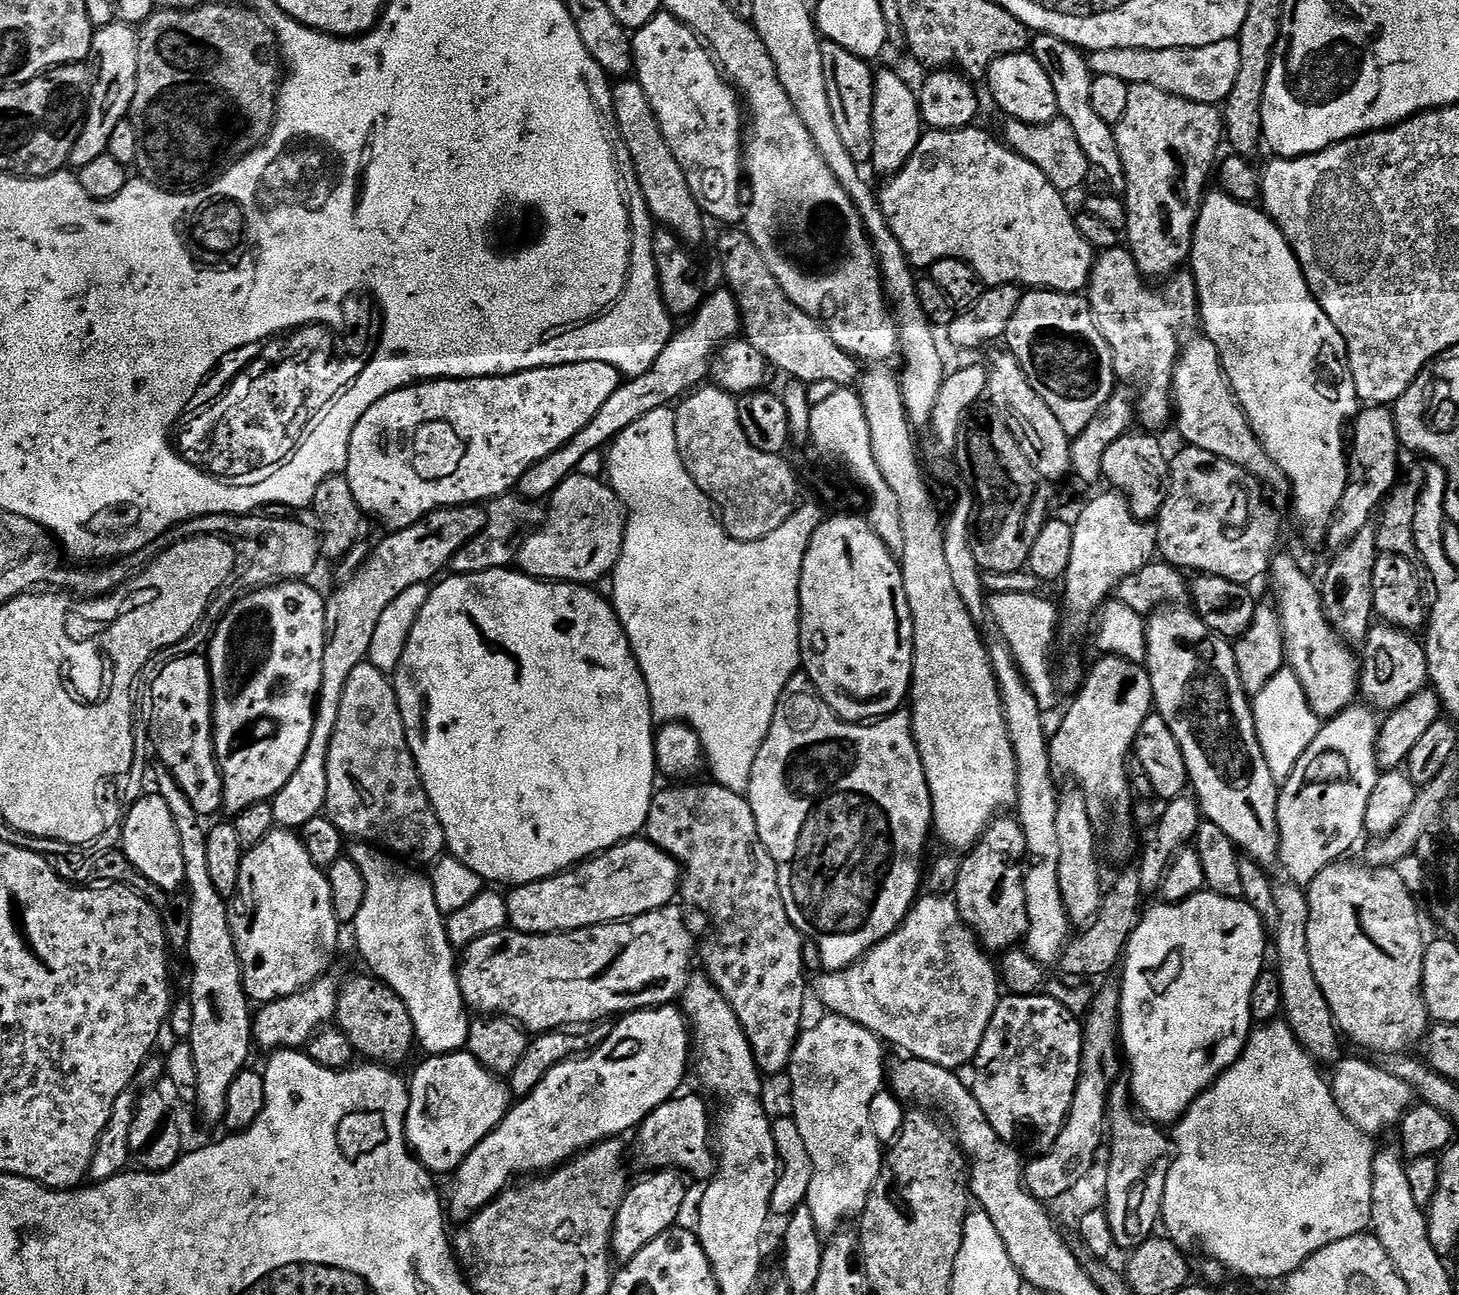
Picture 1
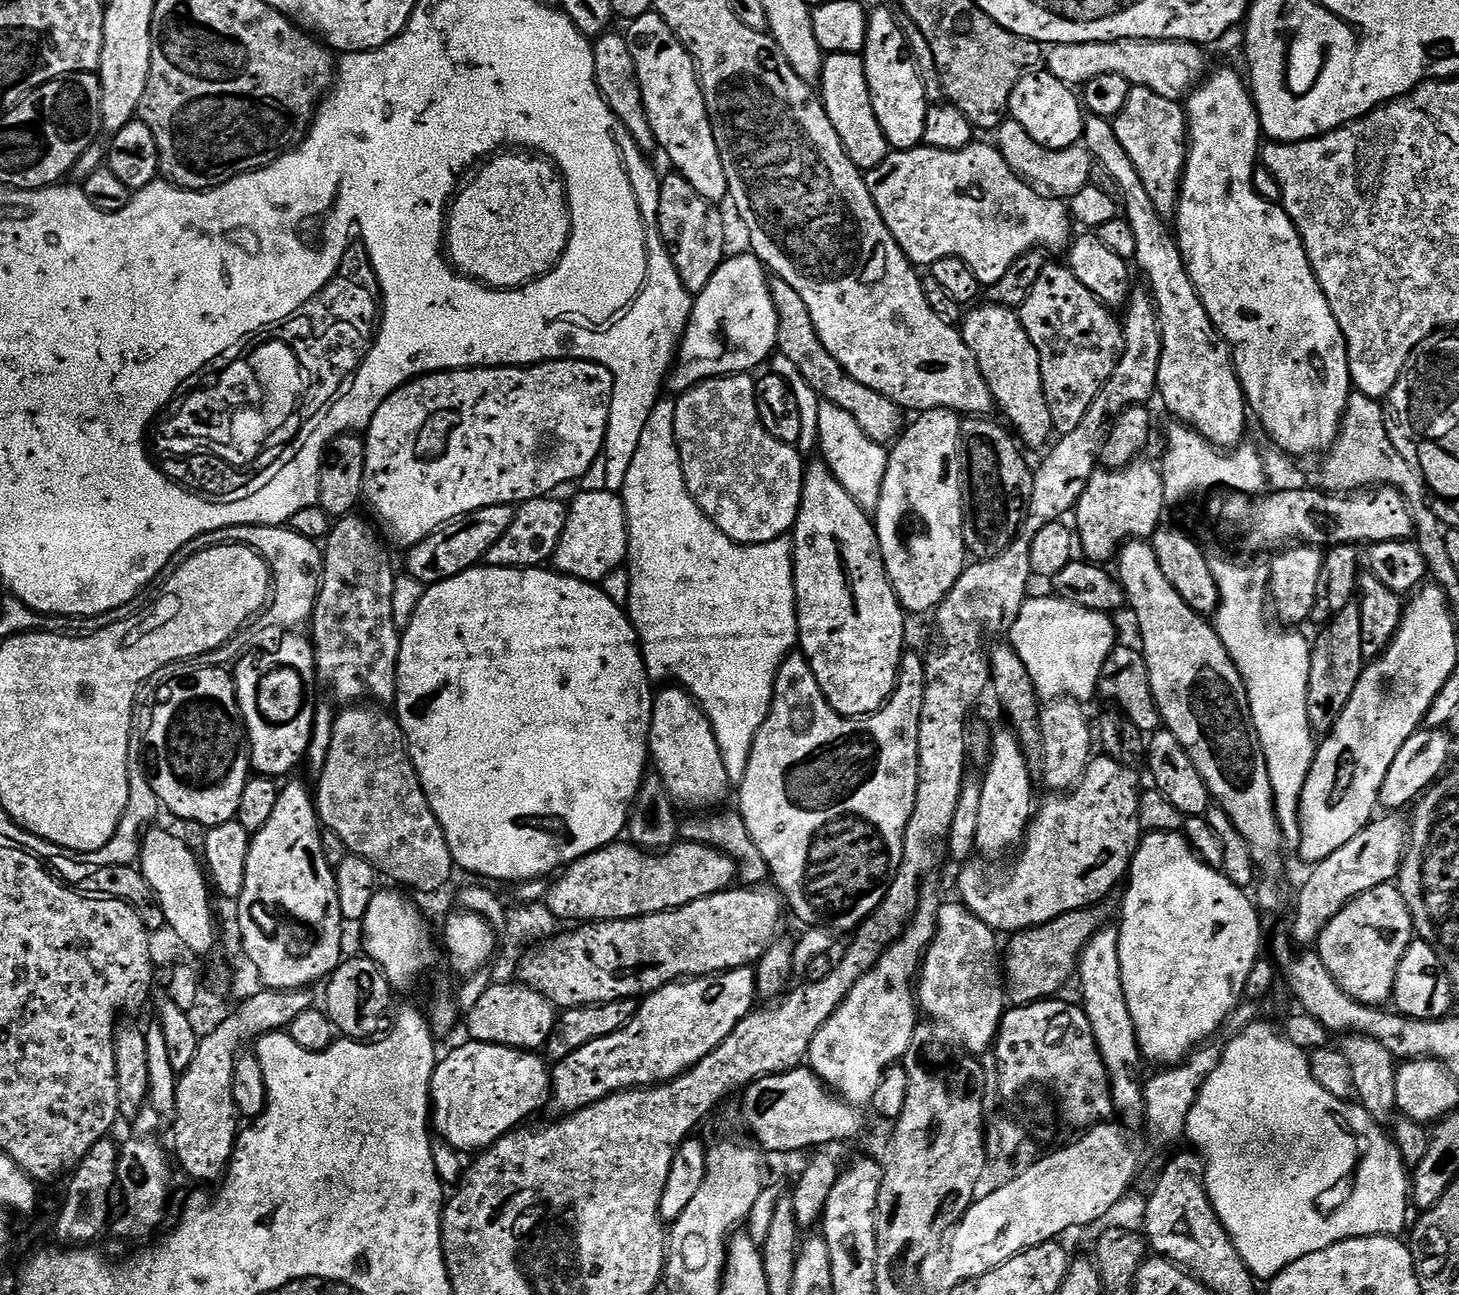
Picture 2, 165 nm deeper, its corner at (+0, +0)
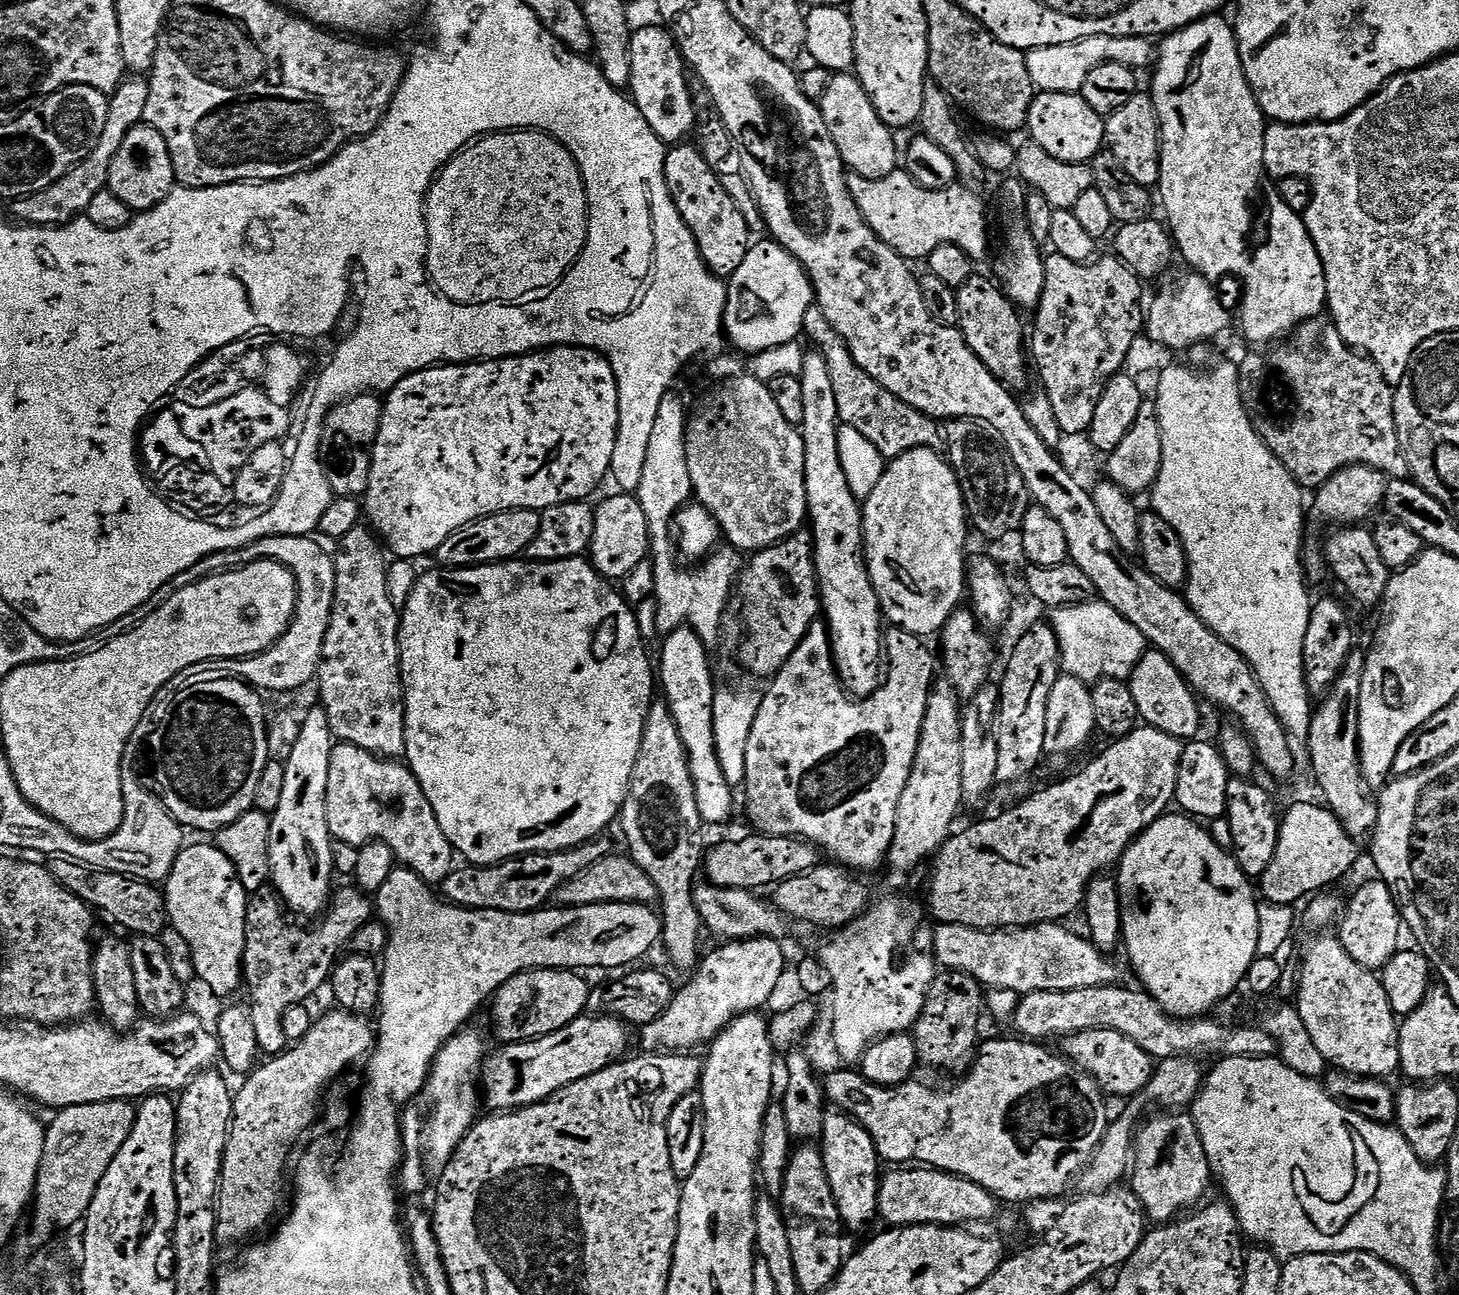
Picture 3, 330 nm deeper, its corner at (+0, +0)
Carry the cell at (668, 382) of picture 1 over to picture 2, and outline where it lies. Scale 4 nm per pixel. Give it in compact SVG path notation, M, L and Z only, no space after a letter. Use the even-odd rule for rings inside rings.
M755 254L747 255L729 255L718 266L714 278L710 278L710 282L706 282L706 290L695 293L692 301L692 313L684 335L680 337L678 355L666 381L667 391L669 388L670 391L676 392L672 394L689 392L703 380L715 380L717 376L755 373L755 368L764 359L767 361L777 351L776 334L780 323L774 310L772 295L768 289L770 276Z

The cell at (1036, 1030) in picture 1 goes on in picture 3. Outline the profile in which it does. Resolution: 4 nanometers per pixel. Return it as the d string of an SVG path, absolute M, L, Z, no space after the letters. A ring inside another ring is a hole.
M1086 1030L1073 1036L1063 1037L1063 1055L1071 1060L1077 1068L1082 1069L1092 1081L1100 1087L1105 1097L1132 1096L1143 1091L1152 1077L1154 1061L1126 1034L1114 1030Z

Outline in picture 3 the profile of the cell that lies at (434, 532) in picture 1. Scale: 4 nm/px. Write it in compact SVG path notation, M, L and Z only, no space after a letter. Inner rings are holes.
M515 508L509 512L496 512L493 516L484 516L481 520L475 520L473 524L462 526L438 546L434 553L434 560L440 568L477 568L479 564L498 564L505 560L515 560L521 554L527 553L530 542L534 540L534 534L538 532L541 513L534 508Z

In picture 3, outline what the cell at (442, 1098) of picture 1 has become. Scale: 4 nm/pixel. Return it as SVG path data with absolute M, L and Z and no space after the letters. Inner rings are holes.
M585 1014L562 1026L562 1030L554 1030L554 1034L501 1047L497 1056L489 1055L482 1065L483 1099L488 1099L492 1110L515 1110L542 1102L558 1090L625 1059L628 1032L629 1025L614 1016Z

